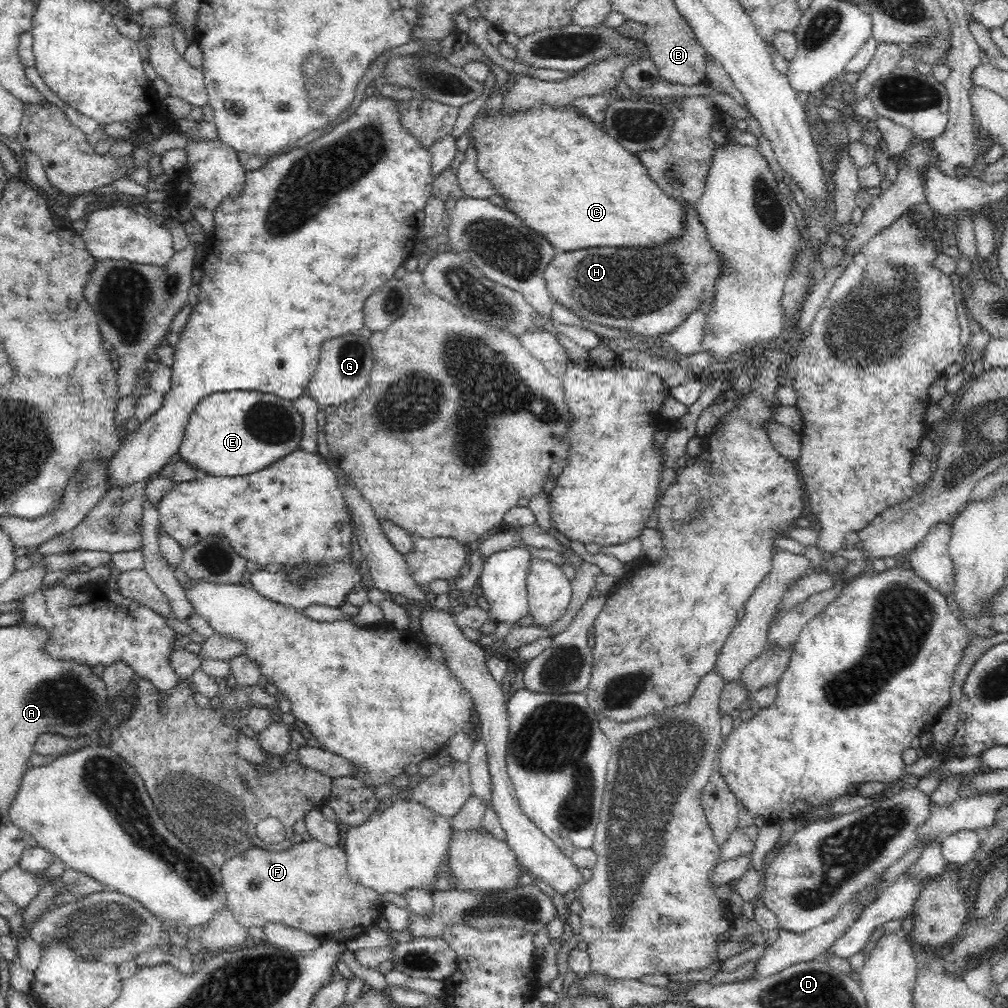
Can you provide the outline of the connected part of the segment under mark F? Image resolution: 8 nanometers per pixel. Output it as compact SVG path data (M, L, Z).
M310 839L309 841L302 841L302 844L289 848L288 852L277 852L273 849L260 849L260 847L252 847L250 850L242 851L240 854L234 855L234 858L228 859L221 866L221 875L223 878L223 890L225 890L225 897L227 898L227 908L231 910L233 916L238 920L238 923L246 928L246 930L257 927L263 929L266 924L283 924L290 928L302 930L315 938L318 938L324 944L337 944L340 947L344 947L346 942L350 941L350 938L360 937L368 933L379 922L379 915L382 914L386 901L383 895L379 895L370 887L356 885L352 882L348 871L346 871L346 853L340 848L330 848L322 842L318 842L318 839Z

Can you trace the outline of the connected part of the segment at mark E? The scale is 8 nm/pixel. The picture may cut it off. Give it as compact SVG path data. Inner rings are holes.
M254 390L218 392L194 406L178 454L210 477L242 477L281 460L300 449L303 418L294 401Z

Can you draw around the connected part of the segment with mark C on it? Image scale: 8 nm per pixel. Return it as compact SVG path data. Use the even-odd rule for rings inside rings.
M550 106L534 107L534 110L522 111L522 114L502 116L502 114L486 114L478 116L474 122L472 144L477 150L477 169L483 178L487 178L493 185L495 192L504 196L502 208L507 208L517 214L531 230L535 230L542 238L546 238L556 250L573 251L598 248L598 246L666 246L668 240L678 238L681 229L682 209L678 202L668 197L662 189L650 178L646 167L640 162L635 153L629 153L621 144L618 144L604 129L600 129L594 121L582 117L575 110L558 110Z

